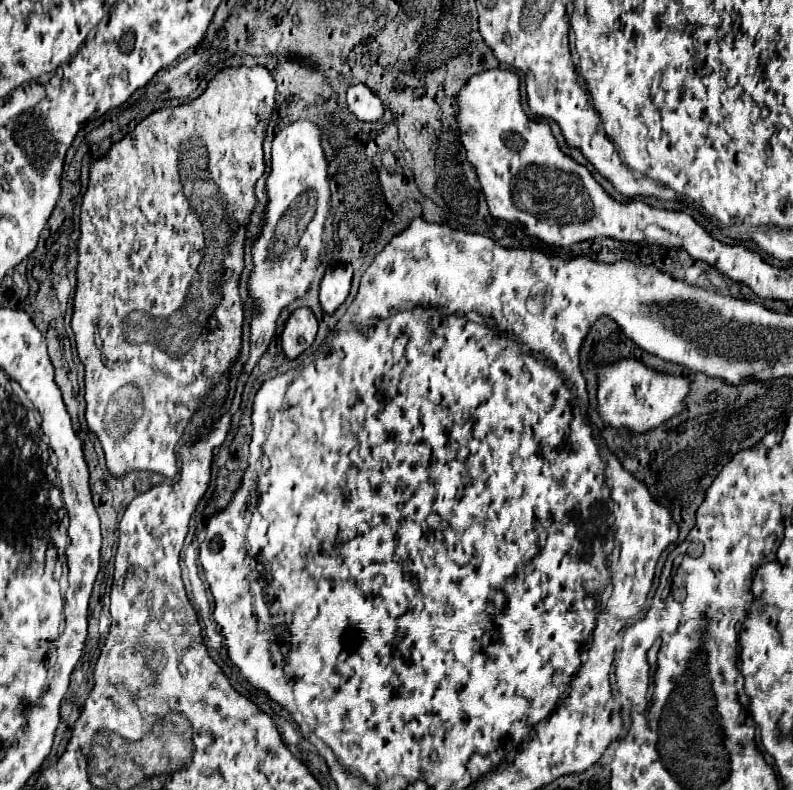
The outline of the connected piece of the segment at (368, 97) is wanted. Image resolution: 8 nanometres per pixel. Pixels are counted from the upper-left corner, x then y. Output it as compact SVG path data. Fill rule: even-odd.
M352 85L346 95L348 109L360 119L360 121L378 121L384 115L384 105L380 97L368 87L368 85Z

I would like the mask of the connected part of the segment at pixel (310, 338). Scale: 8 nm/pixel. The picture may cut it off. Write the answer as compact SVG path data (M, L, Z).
M310 309L294 311L294 315L286 321L284 333L280 337L284 355L288 359L296 359L314 343L316 331L318 331L318 321Z

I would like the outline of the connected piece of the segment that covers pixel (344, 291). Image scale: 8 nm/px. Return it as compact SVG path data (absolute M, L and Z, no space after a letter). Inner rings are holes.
M352 265L332 267L320 283L320 307L324 315L332 315L348 297L352 283Z

